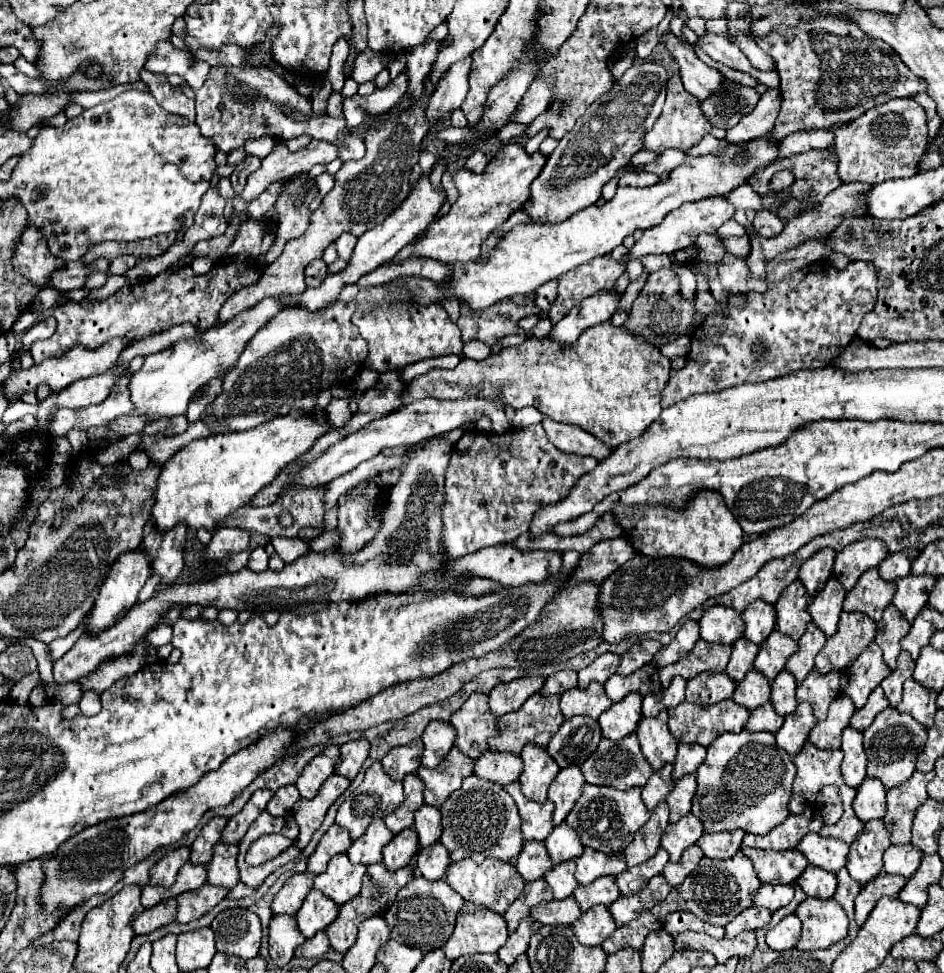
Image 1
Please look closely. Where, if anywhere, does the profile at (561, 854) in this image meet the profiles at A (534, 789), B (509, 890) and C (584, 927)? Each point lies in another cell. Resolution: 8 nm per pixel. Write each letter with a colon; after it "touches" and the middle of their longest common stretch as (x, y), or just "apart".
A: apart
B: apart
C: apart

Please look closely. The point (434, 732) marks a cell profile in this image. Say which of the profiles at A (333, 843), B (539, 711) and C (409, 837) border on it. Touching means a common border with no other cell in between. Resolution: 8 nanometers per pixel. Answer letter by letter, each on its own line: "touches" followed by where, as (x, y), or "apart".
A: apart
B: apart
C: apart

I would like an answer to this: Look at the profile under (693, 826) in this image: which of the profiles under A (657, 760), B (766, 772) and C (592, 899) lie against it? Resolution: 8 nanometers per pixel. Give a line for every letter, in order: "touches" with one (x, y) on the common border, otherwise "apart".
A: apart
B: touches (699, 820)
C: apart

